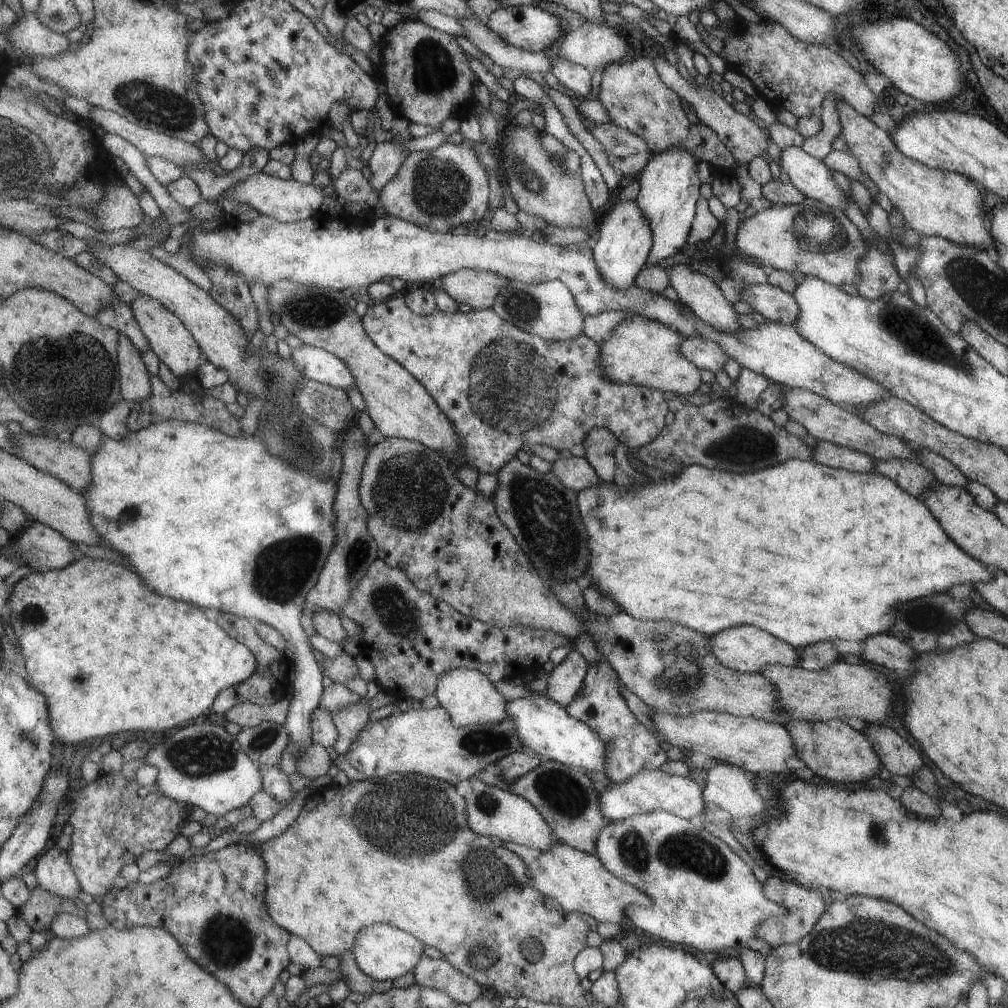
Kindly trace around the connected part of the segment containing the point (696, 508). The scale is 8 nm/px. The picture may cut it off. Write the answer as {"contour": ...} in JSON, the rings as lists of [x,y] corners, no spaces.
{"contour":[[[789,459],[765,470],[747,474],[729,474],[719,470],[705,470],[703,466],[685,466],[681,474],[667,476],[663,482],[645,484],[643,492],[641,486],[631,486],[625,492],[623,488],[611,484],[599,484],[579,490],[577,502],[581,502],[581,518],[585,518],[585,526],[589,526],[589,542],[593,542],[593,566],[589,566],[589,574],[585,574],[585,578],[593,586],[595,584],[601,586],[601,590],[605,590],[605,594],[609,594],[609,598],[617,602],[616,605],[620,610],[634,619],[671,620],[707,636],[725,630],[729,626],[751,624],[765,630],[767,634],[773,634],[775,638],[781,638],[783,642],[788,642],[797,649],[812,645],[819,640],[829,641],[829,638],[862,642],[874,634],[888,632],[887,628],[891,626],[895,614],[895,604],[899,602],[913,600],[913,596],[921,598],[931,592],[939,594],[955,584],[969,582],[973,586],[976,582],[992,581],[995,577],[985,564],[965,554],[956,543],[953,544],[953,541],[947,538],[947,532],[941,530],[942,526],[940,523],[937,524],[937,518],[929,514],[930,510],[923,502],[898,487],[896,482],[873,471],[858,473],[834,469],[813,460]]]}

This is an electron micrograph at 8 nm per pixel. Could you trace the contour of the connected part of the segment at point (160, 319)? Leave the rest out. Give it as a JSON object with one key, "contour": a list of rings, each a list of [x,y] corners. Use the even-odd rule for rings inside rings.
{"contour":[[[142,294],[131,304],[136,319],[140,322],[148,338],[151,349],[157,354],[159,360],[168,366],[177,378],[183,378],[186,374],[197,374],[199,366],[206,357],[203,354],[200,342],[193,336],[192,330],[169,307],[149,295]]]}

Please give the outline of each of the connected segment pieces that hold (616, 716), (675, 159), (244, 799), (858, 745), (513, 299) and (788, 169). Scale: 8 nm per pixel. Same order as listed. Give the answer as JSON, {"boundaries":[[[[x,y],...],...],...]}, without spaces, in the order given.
{"boundaries":[[[[601,655],[596,666],[588,666],[583,688],[564,709],[574,719],[584,722],[603,740],[607,756],[603,771],[611,782],[620,783],[641,769],[658,769],[667,758],[657,743],[659,738],[652,735],[650,729],[645,729],[625,705],[614,682],[615,677],[616,672],[611,664]]],[[[673,147],[660,153],[653,153],[641,169],[638,180],[639,192],[634,201],[640,207],[644,217],[648,219],[648,226],[652,231],[652,248],[648,252],[645,265],[655,265],[661,258],[671,257],[683,250],[691,220],[693,220],[693,208],[699,198],[697,196],[697,188],[699,188],[697,161],[698,158],[689,150]]],[[[201,723],[181,728],[152,748],[146,761],[159,769],[157,790],[180,803],[202,808],[215,817],[249,804],[257,793],[264,790],[259,764],[249,758],[239,741],[222,724]]],[[[833,717],[827,721],[816,723],[791,720],[785,724],[785,727],[790,734],[792,742],[795,743],[797,752],[799,752],[796,756],[801,757],[805,766],[812,770],[816,780],[823,778],[823,780],[829,780],[829,782],[837,782],[839,784],[839,782],[859,782],[873,775],[877,775],[873,772],[875,772],[875,768],[879,770],[881,762],[876,751],[873,750],[873,746],[871,746],[871,743],[863,734],[848,726],[845,722],[842,722],[840,718]]],[[[553,279],[532,285],[521,281],[509,281],[492,306],[507,322],[521,330],[539,335],[548,341],[567,341],[583,334],[584,316],[580,313],[572,294],[564,282]]],[[[785,147],[780,150],[778,166],[785,172],[790,183],[807,198],[812,198],[827,206],[841,209],[849,194],[835,186],[822,160],[817,160],[801,150],[801,147]]]]}

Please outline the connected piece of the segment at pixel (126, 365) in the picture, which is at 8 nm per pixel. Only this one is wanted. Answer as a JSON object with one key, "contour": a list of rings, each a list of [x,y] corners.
{"contour":[[[121,334],[119,344],[122,394],[131,403],[145,400],[153,392],[152,374],[132,338]]]}

